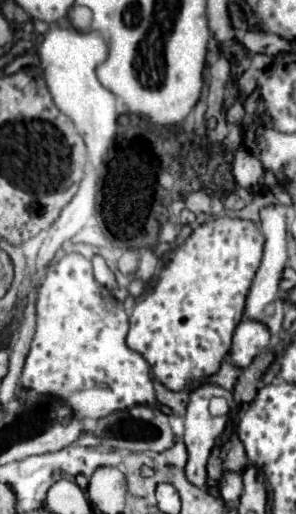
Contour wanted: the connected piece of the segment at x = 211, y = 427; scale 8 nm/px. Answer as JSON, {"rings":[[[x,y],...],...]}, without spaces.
{"rings":[[[202,384],[196,390],[190,392],[188,398],[188,410],[186,410],[186,424],[184,424],[184,442],[188,448],[188,464],[186,464],[186,478],[198,486],[198,488],[206,488],[206,464],[208,464],[208,456],[210,450],[214,448],[218,436],[222,434],[224,426],[226,426],[226,416],[220,418],[212,418],[208,412],[208,402],[212,396],[224,396],[230,404],[232,404],[232,394],[228,390],[224,390],[222,386],[216,384]]]}

